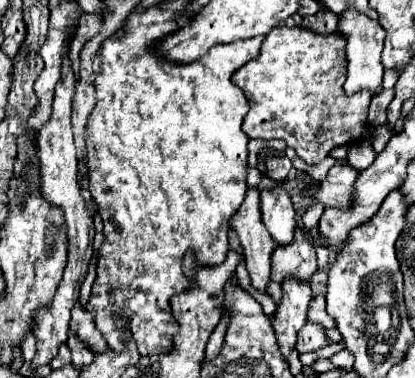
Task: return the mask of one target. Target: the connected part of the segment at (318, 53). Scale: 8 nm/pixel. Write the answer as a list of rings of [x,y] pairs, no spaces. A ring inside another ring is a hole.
[[[274,27],[258,57],[232,75],[250,105],[242,131],[250,139],[284,139],[308,165],[320,163],[334,147],[360,141],[368,123],[370,91],[346,97],[344,79],[346,37],[342,33],[318,35],[304,27]]]

